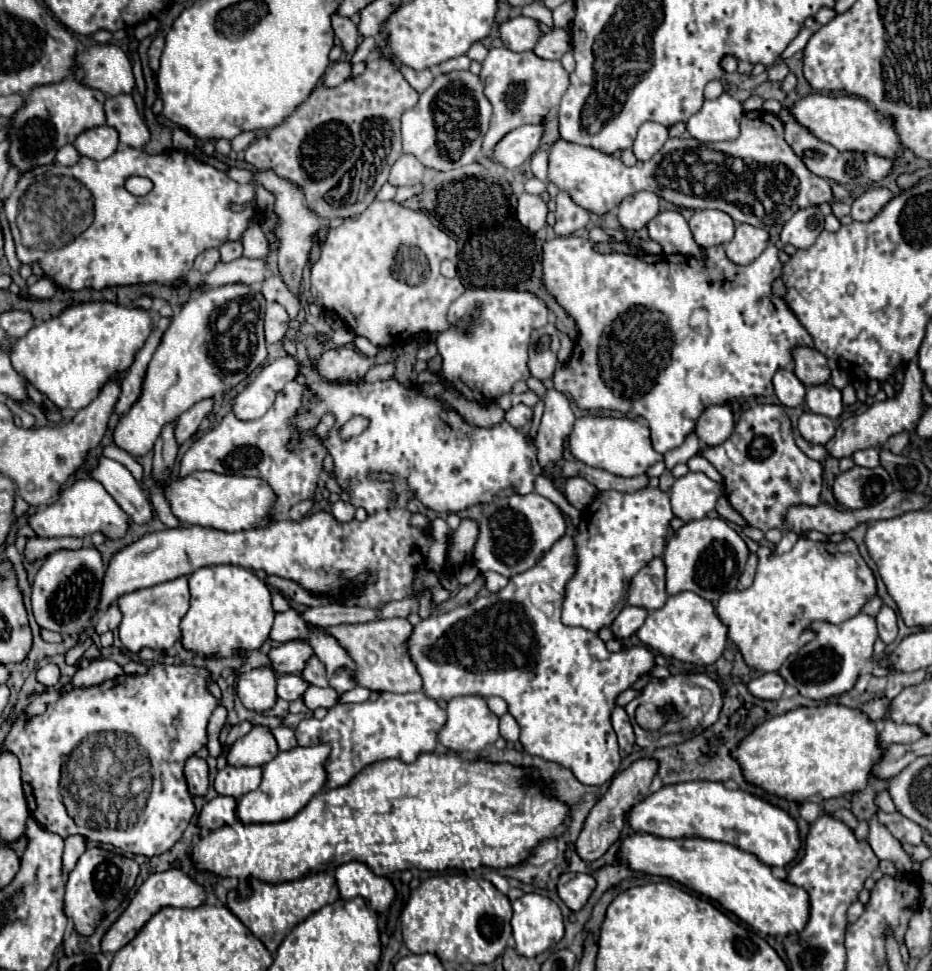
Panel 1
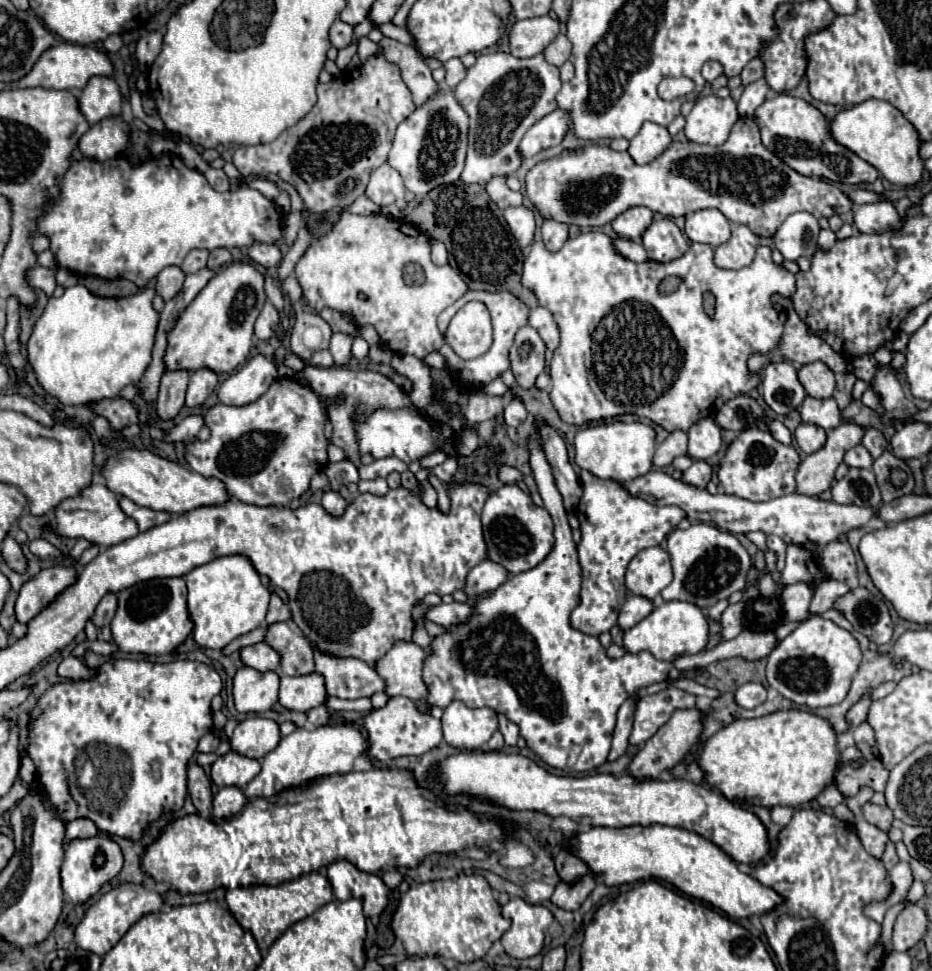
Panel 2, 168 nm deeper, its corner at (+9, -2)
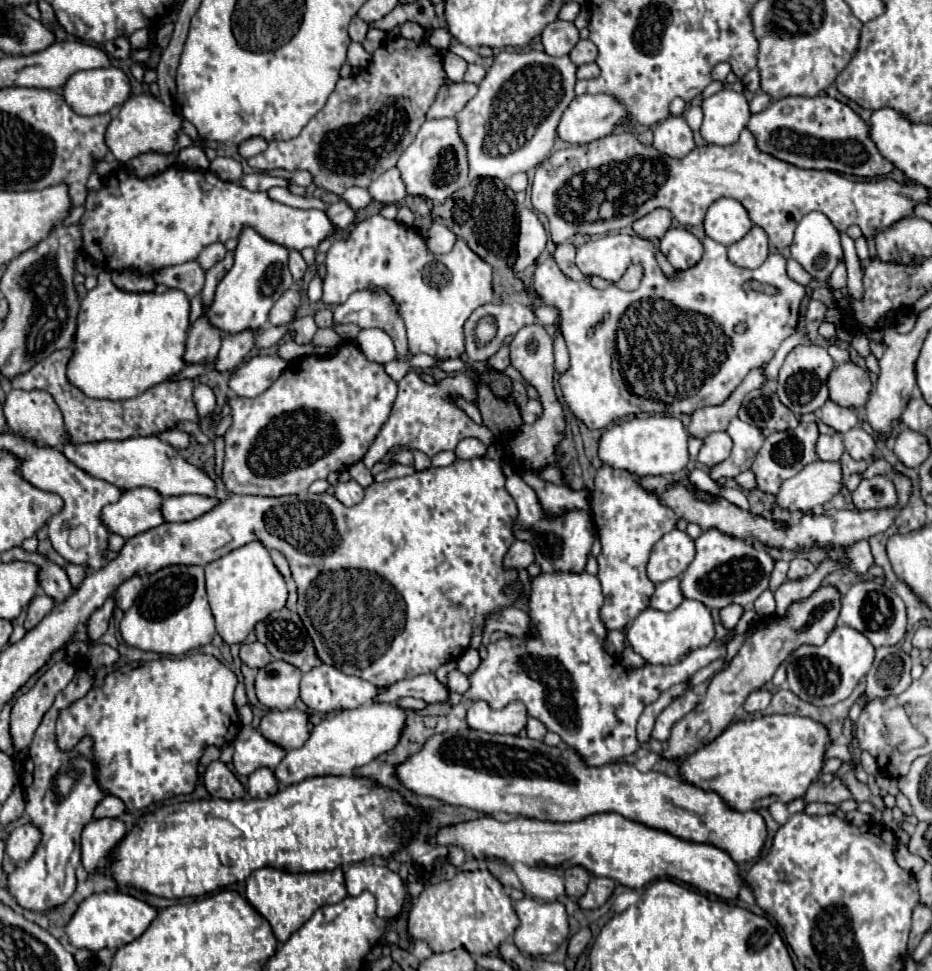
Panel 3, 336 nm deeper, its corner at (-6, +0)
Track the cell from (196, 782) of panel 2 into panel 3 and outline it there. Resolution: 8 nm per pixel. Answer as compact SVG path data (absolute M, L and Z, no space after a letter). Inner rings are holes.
M220 760L212 762L206 768L204 774L204 784L206 790L210 792L212 798L222 798L222 800L238 800L246 796L246 788L240 784L240 780L228 770L228 766Z

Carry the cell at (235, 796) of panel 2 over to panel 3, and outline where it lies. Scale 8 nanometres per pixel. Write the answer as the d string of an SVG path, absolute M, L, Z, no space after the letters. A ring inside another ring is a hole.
M258 768L248 778L248 794L252 798L268 798L276 794L278 788L280 788L280 782L276 780L272 768Z

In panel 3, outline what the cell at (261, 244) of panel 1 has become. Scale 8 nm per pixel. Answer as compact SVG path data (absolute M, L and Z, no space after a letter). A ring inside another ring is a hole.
M292 250L292 252L290 252L290 262L288 262L288 266L290 266L290 272L292 272L294 280L302 280L304 274L306 274L306 270L308 270L308 266L306 266L306 262L304 262L304 258L300 256L298 250Z

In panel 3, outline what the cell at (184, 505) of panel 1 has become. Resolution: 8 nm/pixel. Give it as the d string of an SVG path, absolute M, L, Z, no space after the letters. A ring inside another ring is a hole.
M136 436L128 440L100 440L100 442L86 442L86 444L64 444L62 454L82 468L86 474L94 478L102 478L112 482L120 490L132 488L154 488L162 496L182 496L182 494L202 494L202 496L216 496L214 482L196 466L188 464L170 444L158 440L156 436Z

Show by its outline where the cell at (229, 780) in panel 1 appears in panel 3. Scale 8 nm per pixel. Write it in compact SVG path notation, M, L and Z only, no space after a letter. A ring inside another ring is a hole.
M244 726L234 742L234 768L242 776L250 776L258 768L276 768L286 756L286 750L266 740L254 726Z

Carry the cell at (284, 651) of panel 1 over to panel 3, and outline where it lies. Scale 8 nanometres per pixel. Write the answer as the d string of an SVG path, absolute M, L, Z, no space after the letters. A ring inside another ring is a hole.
M246 642L240 646L240 660L250 668L264 668L272 656L260 642Z

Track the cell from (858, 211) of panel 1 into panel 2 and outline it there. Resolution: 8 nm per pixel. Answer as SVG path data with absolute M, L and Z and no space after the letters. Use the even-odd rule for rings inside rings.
M889 200L855 206L853 220L855 220L857 230L865 232L865 234L879 234L889 228L901 226L901 218Z

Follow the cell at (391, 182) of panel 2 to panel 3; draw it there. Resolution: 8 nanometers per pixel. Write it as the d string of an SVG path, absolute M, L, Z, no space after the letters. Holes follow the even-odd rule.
M390 168L380 178L376 178L368 186L368 192L376 202L382 202L382 204L396 204L406 196L406 188L404 188L400 172L396 168Z

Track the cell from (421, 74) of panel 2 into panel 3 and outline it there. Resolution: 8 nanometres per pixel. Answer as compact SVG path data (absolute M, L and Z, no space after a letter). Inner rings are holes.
M452 84L452 86L444 86L436 98L436 102L432 104L432 108L428 110L426 118L434 120L434 118L448 118L448 116L456 116L466 102L478 92L476 84Z

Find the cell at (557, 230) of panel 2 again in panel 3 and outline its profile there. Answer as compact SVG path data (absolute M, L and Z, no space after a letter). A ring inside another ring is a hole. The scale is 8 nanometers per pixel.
M570 242L556 246L554 260L556 260L558 268L564 272L564 276L568 276L570 280L582 280L584 274L576 268L576 264L574 264L574 256L576 256L576 248L574 248Z

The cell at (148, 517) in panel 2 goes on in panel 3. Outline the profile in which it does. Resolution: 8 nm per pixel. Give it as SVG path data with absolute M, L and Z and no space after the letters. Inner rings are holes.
M200 494L190 496L174 496L166 498L162 506L162 516L166 522L190 522L194 518L200 518L204 512L210 512L220 500Z

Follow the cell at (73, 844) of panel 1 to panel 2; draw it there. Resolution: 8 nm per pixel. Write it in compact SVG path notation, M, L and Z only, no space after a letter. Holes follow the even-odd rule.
M77 818L73 822L67 824L67 832L65 832L65 840L63 844L69 846L71 840L77 840L77 838L91 838L95 836L99 830L97 826L91 822L91 820L85 820L85 818Z

